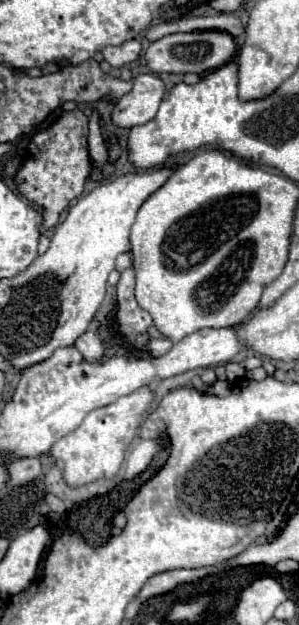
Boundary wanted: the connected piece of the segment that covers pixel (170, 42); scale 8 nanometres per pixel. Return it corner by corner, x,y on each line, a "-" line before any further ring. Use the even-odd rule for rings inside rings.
202,30
202,32
188,32
188,34
168,34
168,36
152,42
146,50
146,64
152,72
202,74
202,72
216,70
216,68
228,64
234,54
236,54
236,42
228,32

